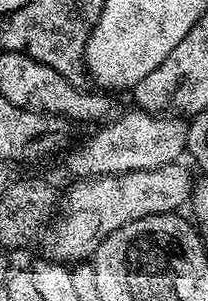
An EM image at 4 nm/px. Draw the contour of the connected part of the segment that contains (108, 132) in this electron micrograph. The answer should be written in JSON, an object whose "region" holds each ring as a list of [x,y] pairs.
{"region":[[[139,108],[125,111],[118,122],[99,127],[95,132],[96,134],[73,152],[68,162],[76,174],[74,176],[79,179],[173,165],[180,160],[180,156],[183,157],[188,143],[188,127],[185,119],[169,114],[150,114]]]}

